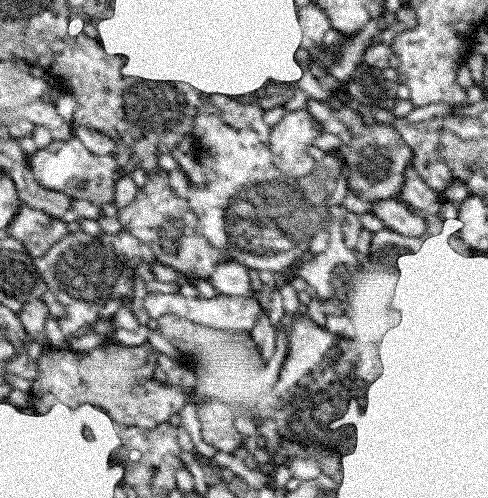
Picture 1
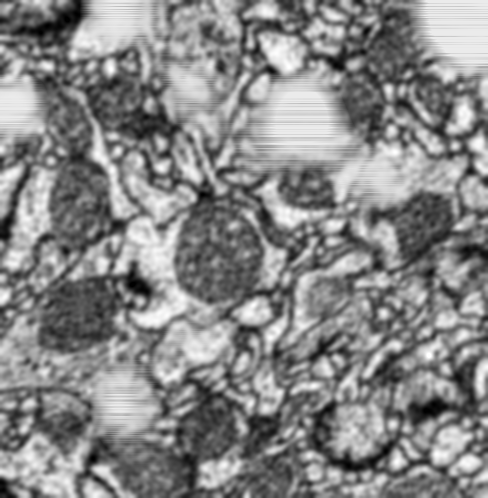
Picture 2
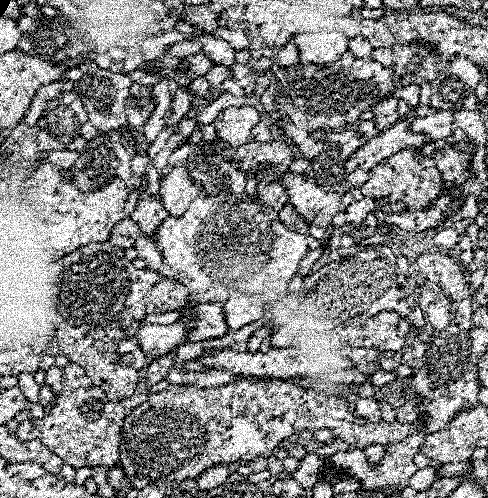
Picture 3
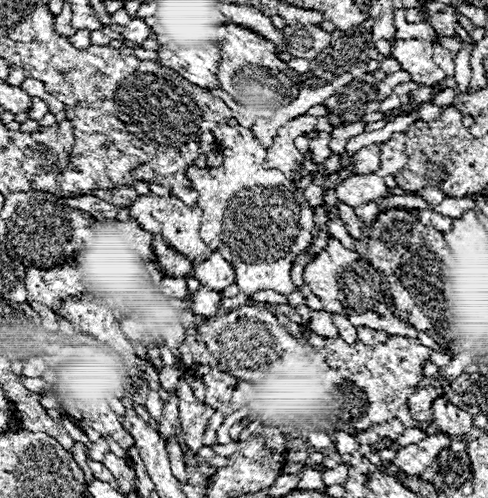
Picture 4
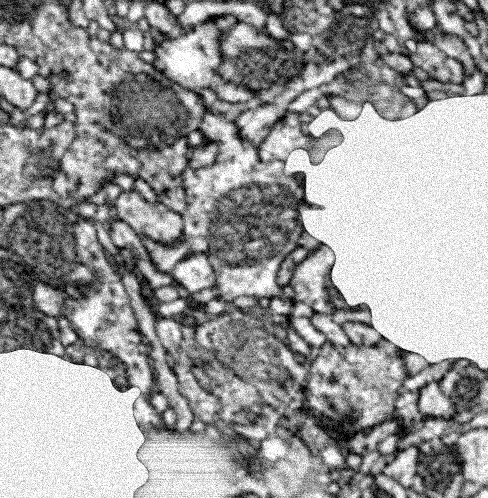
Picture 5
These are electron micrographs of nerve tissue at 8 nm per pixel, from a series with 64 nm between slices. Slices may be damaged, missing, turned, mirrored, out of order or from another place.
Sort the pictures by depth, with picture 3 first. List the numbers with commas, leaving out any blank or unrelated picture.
3, 5, 4, 2, 1

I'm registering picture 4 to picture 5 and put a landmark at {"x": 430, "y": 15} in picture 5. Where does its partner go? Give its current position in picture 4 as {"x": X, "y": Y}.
{"x": 415, "y": 13}

